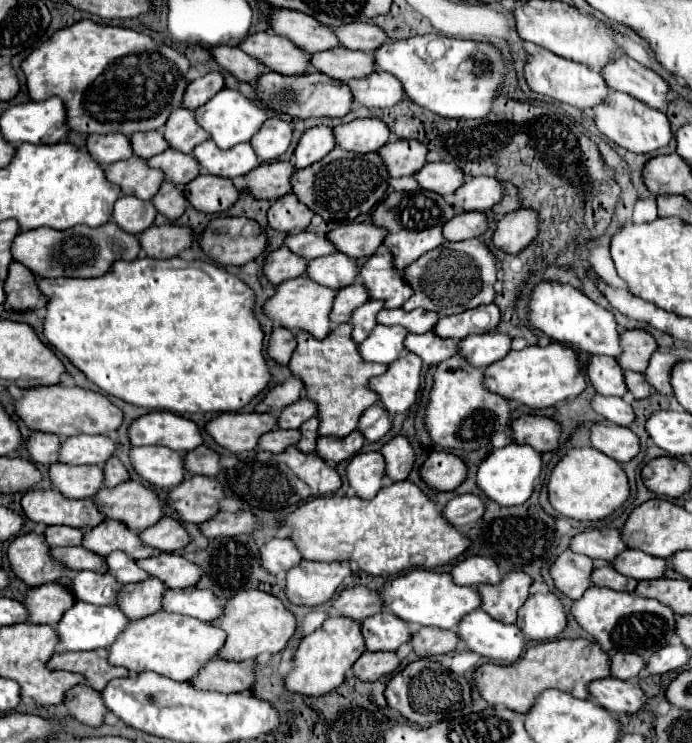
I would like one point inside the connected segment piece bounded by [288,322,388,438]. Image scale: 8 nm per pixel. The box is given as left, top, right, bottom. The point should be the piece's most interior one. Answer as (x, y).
(334, 376)

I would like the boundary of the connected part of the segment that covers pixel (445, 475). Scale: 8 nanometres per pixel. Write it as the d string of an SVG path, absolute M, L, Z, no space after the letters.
M432 452L420 466L422 482L436 492L452 492L466 478L466 466L448 452Z

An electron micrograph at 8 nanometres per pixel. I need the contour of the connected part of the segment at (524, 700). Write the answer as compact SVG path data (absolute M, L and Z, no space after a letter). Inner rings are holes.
M548 640L544 644L528 648L514 664L482 664L474 672L474 682L480 696L492 706L506 706L514 712L526 712L532 708L536 696L548 688L568 692L574 698L586 700L588 684L598 678L610 676L608 654L590 640Z

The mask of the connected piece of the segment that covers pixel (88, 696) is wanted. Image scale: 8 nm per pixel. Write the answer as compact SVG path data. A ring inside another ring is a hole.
M86 684L70 688L70 692L64 694L64 706L74 720L86 726L100 726L104 714L108 712L102 702L102 696Z

